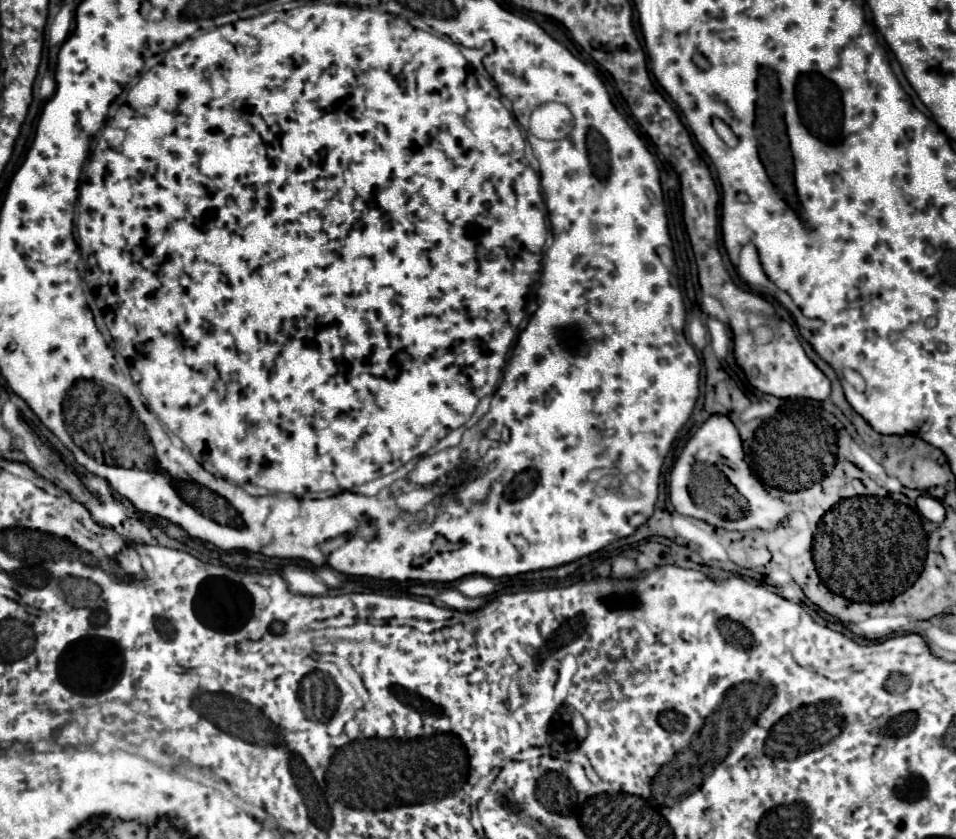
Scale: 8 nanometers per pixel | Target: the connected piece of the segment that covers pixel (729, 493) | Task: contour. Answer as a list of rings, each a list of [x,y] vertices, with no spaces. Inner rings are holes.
[[[712,415],[682,449],[670,473],[670,501],[680,515],[696,517],[728,531],[772,531],[790,515],[788,503],[772,497],[762,481],[750,471],[742,439],[734,423],[724,415]],[[718,515],[724,519],[718,519]]]

